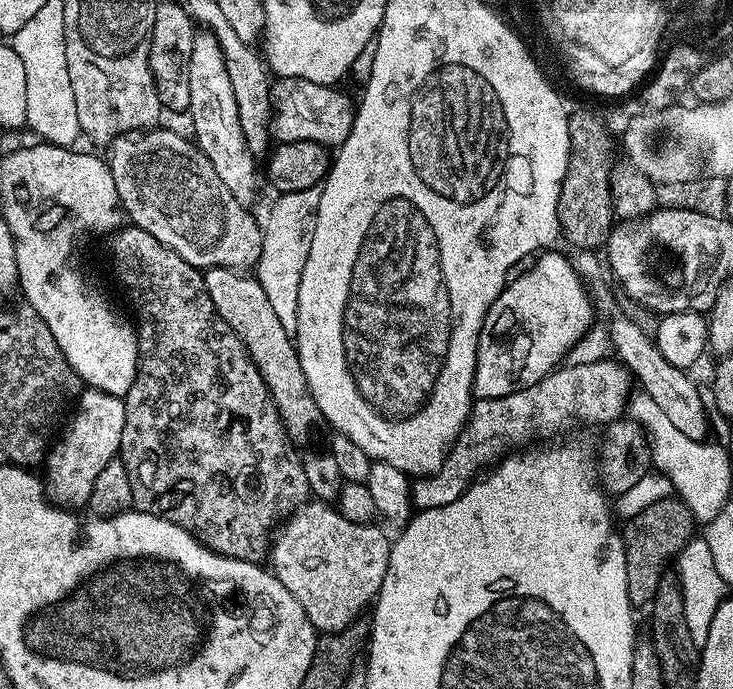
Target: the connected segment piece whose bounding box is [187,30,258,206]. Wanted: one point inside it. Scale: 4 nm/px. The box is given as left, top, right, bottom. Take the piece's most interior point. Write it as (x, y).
(215, 122)

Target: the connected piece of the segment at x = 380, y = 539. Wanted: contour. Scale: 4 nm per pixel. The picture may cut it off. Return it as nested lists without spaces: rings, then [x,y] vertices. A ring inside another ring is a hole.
[[[318,499],[303,504],[279,525],[270,544],[270,571],[298,598],[317,633],[340,632],[357,623],[356,615],[379,596],[392,546],[390,536],[374,525],[350,522],[331,503]]]

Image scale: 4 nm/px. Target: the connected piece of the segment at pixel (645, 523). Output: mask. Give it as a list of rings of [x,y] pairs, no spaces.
[[[675,495],[662,498],[637,516],[627,517],[622,528],[624,549],[626,550],[626,590],[630,594],[633,606],[651,605],[656,599],[660,581],[669,571],[670,565],[679,556],[682,549],[693,539],[694,519],[690,509]]]

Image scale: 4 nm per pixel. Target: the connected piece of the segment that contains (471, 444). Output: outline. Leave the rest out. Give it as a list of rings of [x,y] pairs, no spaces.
[[[612,358],[582,366],[565,363],[549,372],[546,378],[534,382],[534,386],[526,386],[502,398],[477,399],[438,474],[417,479],[411,485],[413,505],[423,510],[454,502],[477,479],[481,470],[495,465],[505,454],[535,441],[532,440],[535,436],[548,436],[575,420],[607,426],[621,419],[630,397],[628,380],[630,384],[628,369]]]

